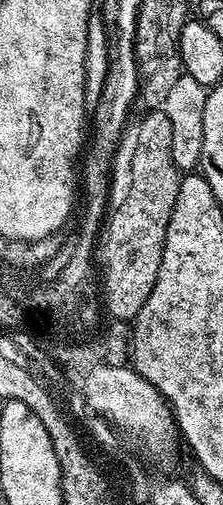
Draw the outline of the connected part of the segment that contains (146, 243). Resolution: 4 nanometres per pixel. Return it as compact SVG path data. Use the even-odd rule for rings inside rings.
M163 109L144 111L141 116L141 119L133 118L125 126L124 134L120 136L120 147L112 160L110 172L106 222L98 239L98 275L102 280L102 303L107 314L109 311L116 321L135 320L142 305L146 305L146 297L150 297L158 281L166 233L170 217L174 213L174 201L178 201L178 189L182 178L181 171L174 165L174 153L170 153L170 117L166 117Z

